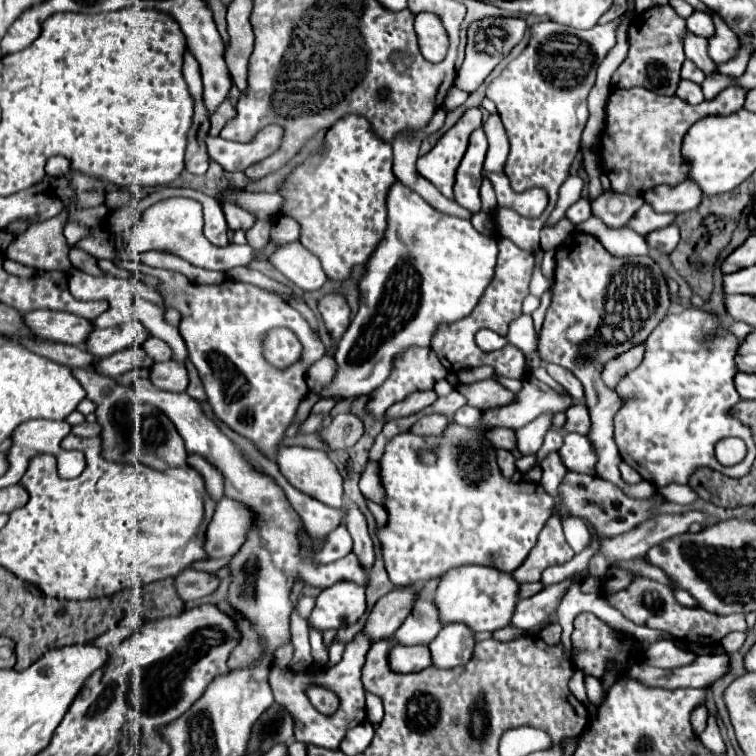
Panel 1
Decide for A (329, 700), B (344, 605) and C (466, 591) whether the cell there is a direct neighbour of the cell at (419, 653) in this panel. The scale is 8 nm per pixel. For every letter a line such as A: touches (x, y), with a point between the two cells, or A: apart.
A: apart
B: apart
C: apart

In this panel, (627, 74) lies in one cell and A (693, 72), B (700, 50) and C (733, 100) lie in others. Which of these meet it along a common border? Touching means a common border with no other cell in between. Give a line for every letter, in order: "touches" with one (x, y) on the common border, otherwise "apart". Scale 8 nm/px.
A: touches (680, 69)
B: touches (683, 44)
C: touches (646, 89)

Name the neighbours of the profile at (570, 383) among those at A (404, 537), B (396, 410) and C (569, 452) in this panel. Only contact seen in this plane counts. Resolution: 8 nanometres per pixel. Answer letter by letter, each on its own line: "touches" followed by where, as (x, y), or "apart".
A: touches (571, 396)
B: apart
C: apart

